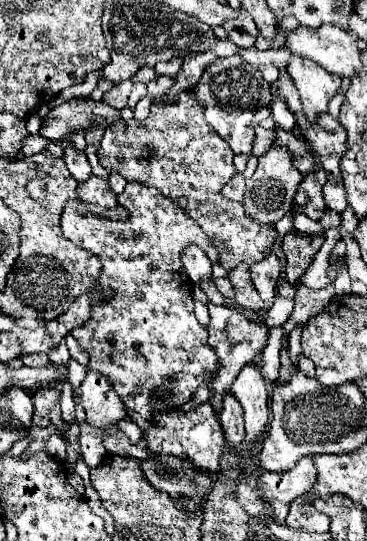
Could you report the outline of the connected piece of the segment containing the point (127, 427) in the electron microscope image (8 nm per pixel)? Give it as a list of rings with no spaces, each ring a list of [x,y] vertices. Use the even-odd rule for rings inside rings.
[[[124,418],[124,420],[120,420],[116,426],[118,426],[118,430],[122,430],[122,432],[128,436],[128,440],[130,440],[132,444],[138,444],[138,442],[140,442],[140,438],[142,438],[142,430],[140,430],[132,420]]]

